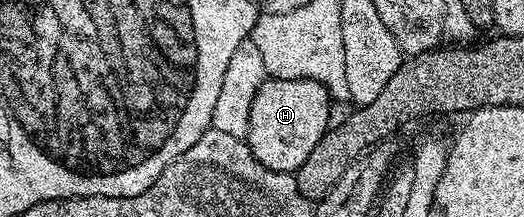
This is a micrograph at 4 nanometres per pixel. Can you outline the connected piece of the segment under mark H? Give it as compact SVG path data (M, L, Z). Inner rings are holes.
M268 77L261 89L257 89L257 97L253 97L253 105L249 109L246 140L253 157L274 171L298 171L301 165L305 165L305 157L313 153L317 141L321 141L327 132L332 104L331 94L317 81Z

